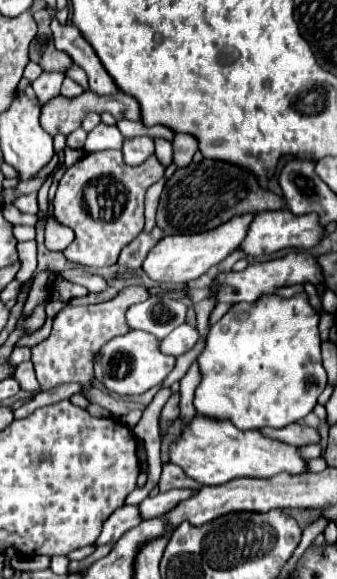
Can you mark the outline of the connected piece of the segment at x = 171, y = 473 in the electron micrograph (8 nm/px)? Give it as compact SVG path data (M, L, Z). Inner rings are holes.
M171 462L163 464L163 472L159 478L159 490L167 492L171 488L201 488L197 486L197 482L193 482L189 476L183 474L183 470L179 466L173 466Z

